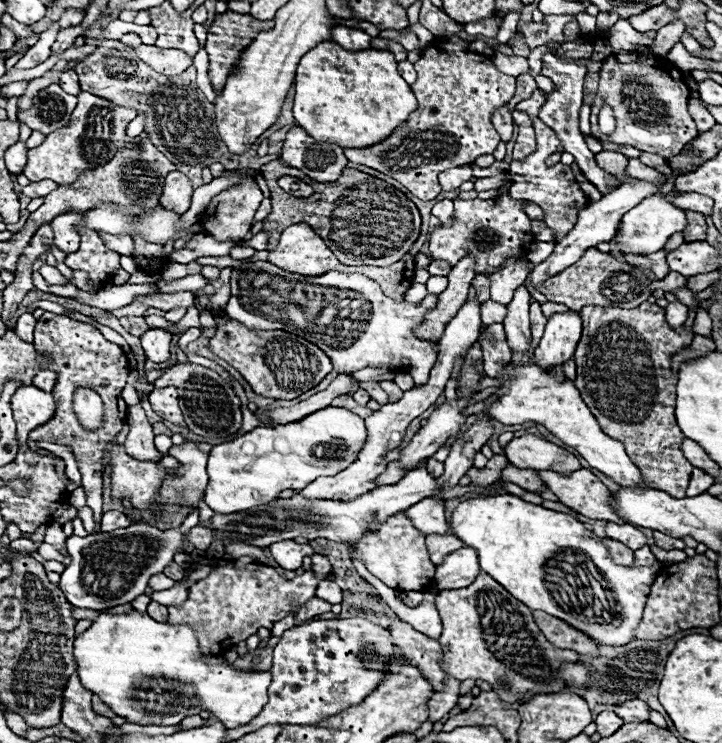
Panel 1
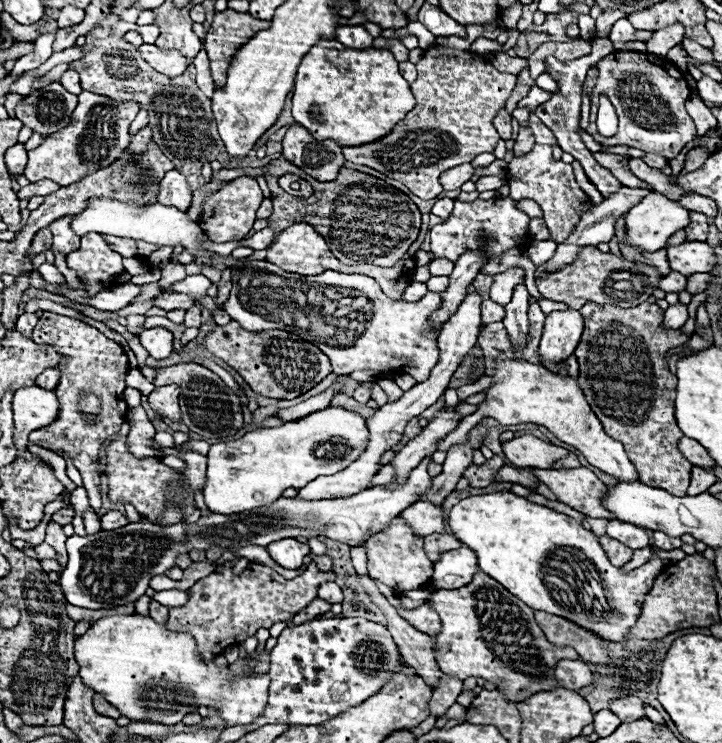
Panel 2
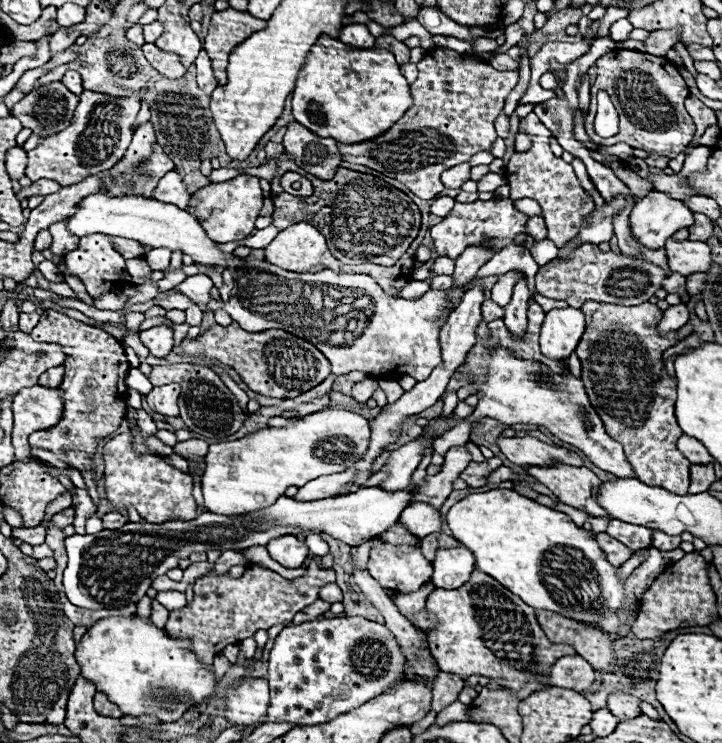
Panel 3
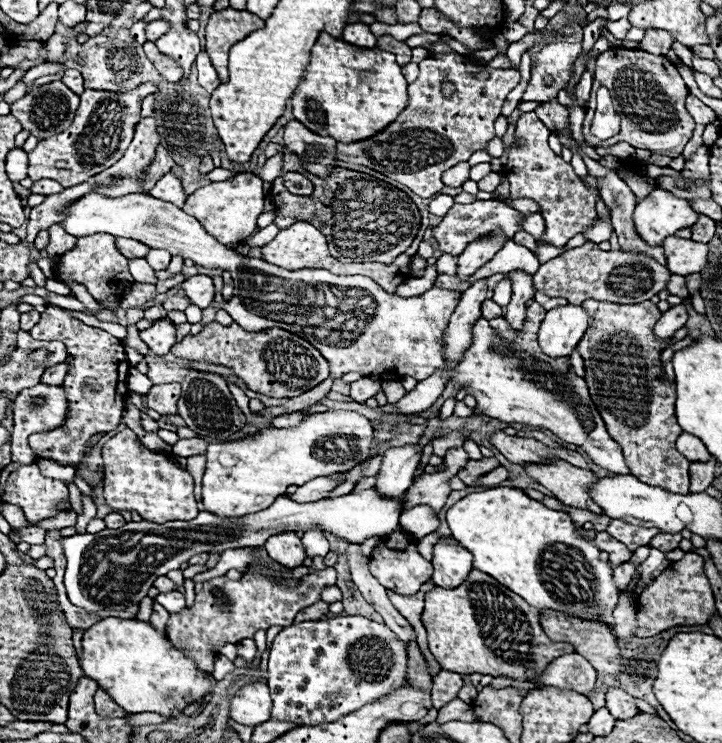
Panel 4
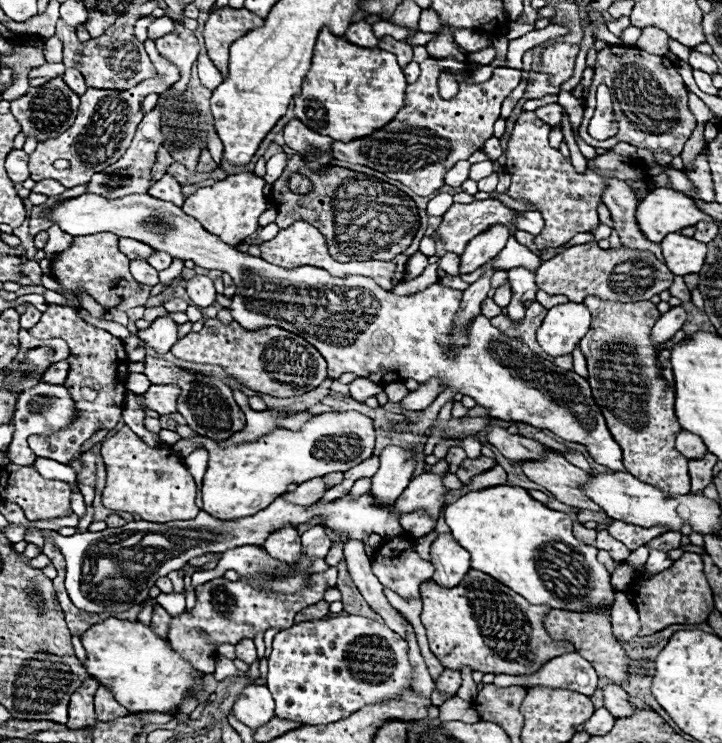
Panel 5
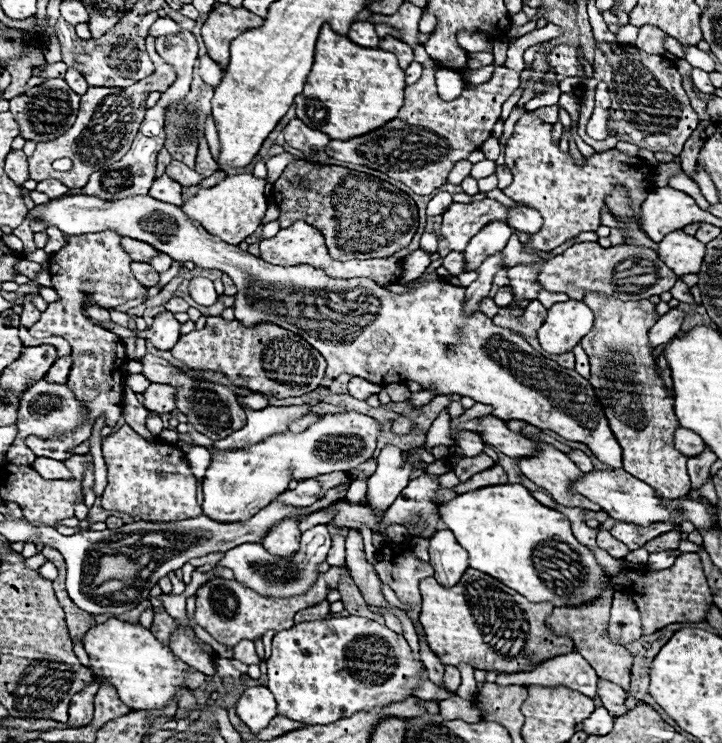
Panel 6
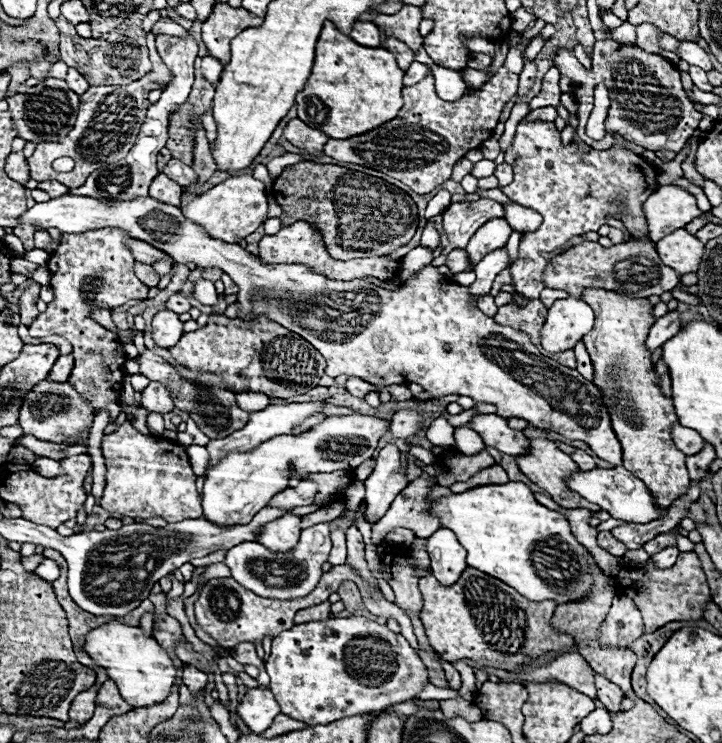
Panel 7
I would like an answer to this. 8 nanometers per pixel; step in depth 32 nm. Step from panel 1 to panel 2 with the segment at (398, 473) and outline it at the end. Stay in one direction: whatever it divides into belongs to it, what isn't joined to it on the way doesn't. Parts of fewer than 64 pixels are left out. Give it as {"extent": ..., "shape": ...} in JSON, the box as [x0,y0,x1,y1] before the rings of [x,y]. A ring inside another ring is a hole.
{"extent":[371,463,395,486],"shape":[[[389,463],[384,465],[379,473],[371,480],[373,486],[386,485],[395,478],[395,472],[392,465]]]}

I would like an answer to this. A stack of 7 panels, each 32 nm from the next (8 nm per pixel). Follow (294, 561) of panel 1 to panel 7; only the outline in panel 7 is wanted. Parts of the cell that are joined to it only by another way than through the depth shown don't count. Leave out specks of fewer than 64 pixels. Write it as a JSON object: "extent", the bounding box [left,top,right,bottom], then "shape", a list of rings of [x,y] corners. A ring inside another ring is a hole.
{"extent":[256,514,300,552],"shape":[[[284,514],[268,524],[264,524],[258,534],[256,540],[260,544],[264,544],[266,548],[270,548],[272,552],[286,552],[290,548],[294,548],[294,544],[298,542],[300,536],[300,516],[294,514]]]}

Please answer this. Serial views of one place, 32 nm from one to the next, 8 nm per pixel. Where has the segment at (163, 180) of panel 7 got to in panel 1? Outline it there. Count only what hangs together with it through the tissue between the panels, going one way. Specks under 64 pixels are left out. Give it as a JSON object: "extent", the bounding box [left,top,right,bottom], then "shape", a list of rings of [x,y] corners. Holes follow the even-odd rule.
{"extent":[160,170,192,212],"shape":[[[174,170],[166,174],[166,180],[162,184],[162,194],[160,194],[160,204],[164,208],[176,208],[176,212],[186,212],[190,208],[190,198],[192,198],[192,184],[190,180]]]}

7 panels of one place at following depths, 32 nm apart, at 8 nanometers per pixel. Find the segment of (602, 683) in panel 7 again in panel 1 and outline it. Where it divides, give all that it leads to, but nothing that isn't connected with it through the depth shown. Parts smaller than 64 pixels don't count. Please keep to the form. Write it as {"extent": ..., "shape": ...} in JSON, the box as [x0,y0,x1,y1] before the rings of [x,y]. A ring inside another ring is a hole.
{"extent":[612,698,648,722],"shape":[[[640,698],[616,704],[612,710],[618,716],[622,716],[624,722],[630,722],[630,720],[648,720],[648,704],[642,702]]]}

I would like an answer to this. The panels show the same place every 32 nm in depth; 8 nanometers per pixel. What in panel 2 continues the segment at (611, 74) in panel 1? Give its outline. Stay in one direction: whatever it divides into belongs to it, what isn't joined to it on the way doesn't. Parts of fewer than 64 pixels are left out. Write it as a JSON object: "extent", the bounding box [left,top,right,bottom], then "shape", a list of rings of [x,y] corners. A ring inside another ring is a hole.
{"extent":[588,50,696,160],"shape":[[[630,50],[612,52],[598,62],[598,82],[592,90],[588,134],[604,146],[626,144],[630,148],[640,148],[644,152],[666,154],[668,160],[676,158],[686,148],[686,144],[690,144],[696,138],[696,126],[684,108],[684,102],[688,98],[690,98],[690,88],[682,72],[666,58]],[[600,94],[606,94],[610,98],[618,114],[618,132],[610,138],[600,136],[598,130],[590,130],[590,118],[598,110]]]}

